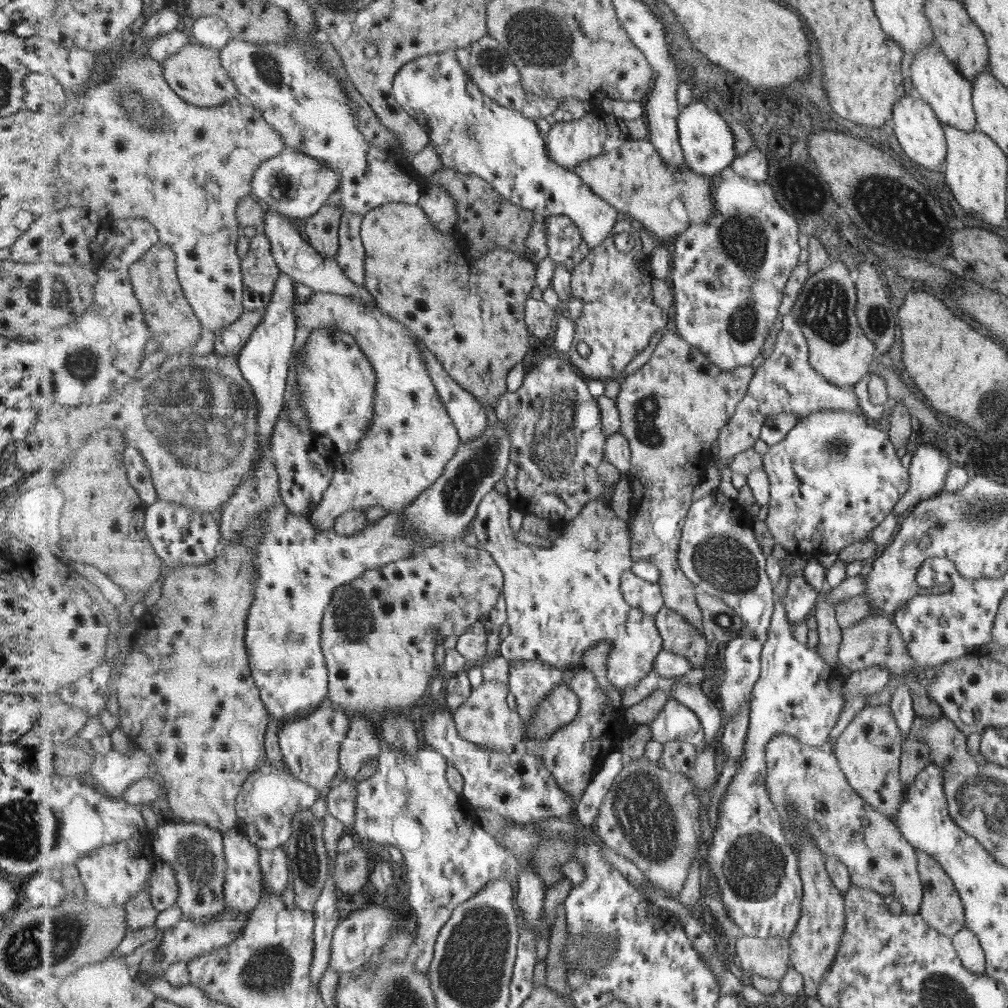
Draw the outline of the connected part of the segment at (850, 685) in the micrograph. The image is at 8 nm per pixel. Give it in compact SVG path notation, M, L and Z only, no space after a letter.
M871 666L867 670L849 676L845 683L845 700L848 702L845 703L844 714L841 715L841 719L835 724L835 728L831 730L831 734L827 738L826 748L833 748L837 738L855 720L855 716L869 706L869 702L867 702L869 696L884 692L887 688L885 683L888 678L889 672L885 670L885 666Z

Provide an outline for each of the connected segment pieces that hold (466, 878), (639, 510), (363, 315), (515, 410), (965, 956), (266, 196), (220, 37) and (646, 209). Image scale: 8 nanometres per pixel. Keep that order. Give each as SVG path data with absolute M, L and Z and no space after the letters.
M349 714L349 719L352 726L340 756L340 771L347 774L345 780L353 780L371 758L378 761L377 772L355 785L358 792L355 833L383 847L394 846L403 854L409 886L407 902L417 924L415 962L417 969L427 974L438 936L455 908L484 890L489 882L509 873L523 874L523 863L487 831L473 834L467 816L461 812L461 798L448 781L446 756L423 742L417 753L392 752L391 743L367 715Z
M671 326L670 328L668 328L665 331L663 337L661 338L661 340L658 342L658 344L654 348L650 359L639 370L633 372L633 374L629 374L625 378L623 378L623 380L621 380L620 391L616 397L616 402L618 404L618 408L620 410L621 420L622 420L622 426L621 426L620 432L621 432L621 434L623 434L623 436L627 437L627 440L629 440L629 442L630 442L630 447L632 450L632 467L631 467L630 472L628 473L628 478L630 480L630 484L632 487L631 507L633 508L633 514L635 514L635 516L636 516L636 518L634 518L634 526L632 526L632 539L633 539L632 540L632 554L633 554L633 557L635 560L643 560L643 561L650 562L650 563L654 564L657 567L657 569L659 569L660 578L659 578L658 582L661 585L662 593L664 596L664 601L665 601L666 606L669 608L676 609L677 612L683 614L683 616L685 616L685 618L687 618L687 620L689 620L689 624L693 624L692 626L697 631L700 631L701 633L703 633L703 630L705 630L705 628L703 628L703 612L701 612L701 608L699 608L699 604L697 604L697 590L694 590L694 587L696 587L696 584L687 575L685 575L682 572L681 568L679 568L679 562L677 562L677 548L679 548L679 540L681 540L681 538L682 538L682 531L684 530L685 518L687 518L687 512L689 512L689 509L691 509L691 503L694 502L692 500L693 496L694 496L694 492L696 491L696 489L698 487L700 487L700 485L704 482L706 476L708 475L708 467L711 465L711 460L712 460L712 456L713 456L711 454L711 448L713 448L713 442L718 442L722 428L724 426L727 426L727 423L729 423L729 421L732 419L732 416L735 414L735 411L737 410L738 404L745 398L745 395L747 394L747 391L749 388L749 384L752 383L753 377L756 373L757 373L757 370L755 368L753 368L753 366L751 366L751 365L744 366L744 367L737 367L737 368L734 368L733 370L721 369L721 367L718 367L717 364L713 363L713 361L711 359L709 359L709 357L707 355L705 355L705 353L703 351L701 351L700 348L693 347L693 345L691 343L689 343L688 340L685 340L685 337L682 337L680 335L680 332L677 331L677 328L674 328L673 326Z
M314 292L309 299L301 302L297 297L296 306L293 307L302 331L315 328L327 328L333 322L342 331L348 331L361 345L363 352L373 363L377 375L376 408L373 424L367 436L361 440L353 452L340 454L343 466L337 466L337 474L333 483L324 493L319 507L309 517L317 530L333 531L336 521L351 510L365 512L372 506L380 506L386 513L403 513L419 496L424 495L440 476L444 475L445 468L452 462L461 444L460 433L448 412L446 404L433 383L431 373L427 369L427 361L423 349L419 347L420 340L409 327L399 319L388 315L381 307L371 307L361 303L357 297L345 296L335 293Z
M555 354L549 355L543 358L534 368L531 368L529 372L526 372L523 384L517 392L505 392L503 396L496 398L499 400L497 406L493 408L495 412L495 417L497 420L503 423L506 430L509 430L509 436L511 438L511 454L509 454L509 468L508 474L505 478L505 484L508 487L507 498L512 504L513 509L523 512L523 514L539 516L543 519L548 519L555 524L567 524L573 519L576 519L582 513L583 508L591 500L597 500L604 495L613 498L616 492L616 487L618 483L622 480L622 472L607 459L606 447L608 444L608 437L604 432L604 425L602 424L602 414L600 409L600 404L597 397L593 394L589 394L589 388L587 388L587 378L581 378L581 372L579 369L575 368L572 361L561 354L555 356Z
M965 926L951 938L956 954L960 957L960 964L968 972L984 975L982 968L983 952L980 948L979 938Z
M290 147L279 156L265 160L253 176L255 197L264 202L268 208L287 216L297 229L299 229L298 224L306 226L307 220L321 210L329 200L329 196L337 192L340 184L341 175L333 167Z
M217 16L197 18L189 22L188 30L192 39L218 51L227 47L231 41L228 24Z
M631 138L623 148L577 164L575 172L592 188L594 193L617 207L620 213L629 214L643 224L646 233L656 236L658 241L672 242L694 224L703 223L716 214L716 198L713 197L713 176L701 176L687 166L677 170L665 164L656 146L648 139Z

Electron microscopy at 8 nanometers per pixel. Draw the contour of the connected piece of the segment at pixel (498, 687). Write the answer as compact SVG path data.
M486 679L477 688L472 689L472 695L454 714L460 735L489 752L511 753L523 749L525 723L517 710L513 711L507 706L509 691L509 685L505 682Z

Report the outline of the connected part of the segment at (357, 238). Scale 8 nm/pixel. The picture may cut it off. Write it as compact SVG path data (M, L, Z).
M344 211L340 228L340 251L336 260L343 272L359 286L366 285L365 245L361 238L364 216L359 212Z

